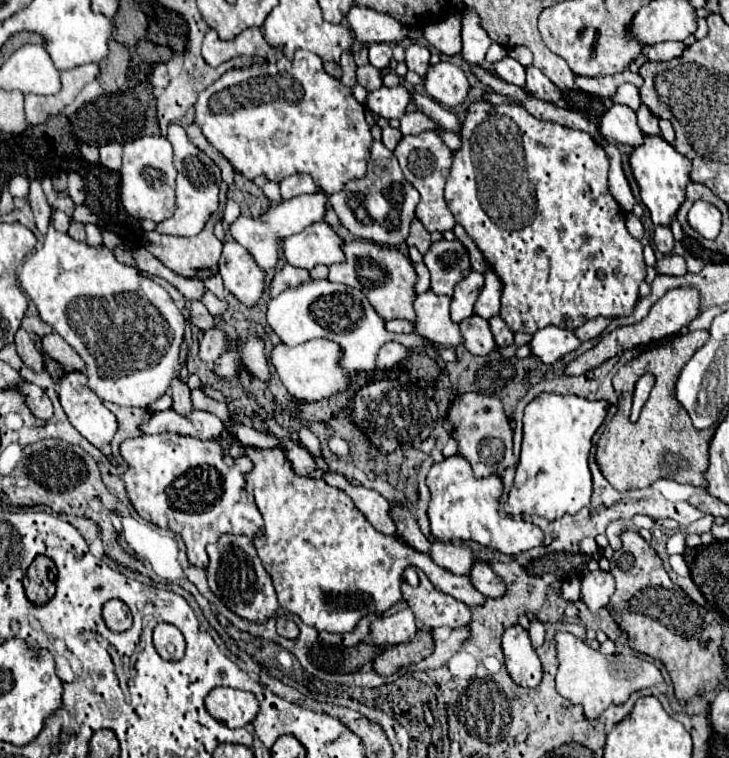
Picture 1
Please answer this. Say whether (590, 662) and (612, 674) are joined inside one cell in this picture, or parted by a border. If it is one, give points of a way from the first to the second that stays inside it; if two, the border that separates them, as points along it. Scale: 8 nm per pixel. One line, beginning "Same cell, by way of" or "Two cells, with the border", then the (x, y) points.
Same cell, by way of (603, 667)

